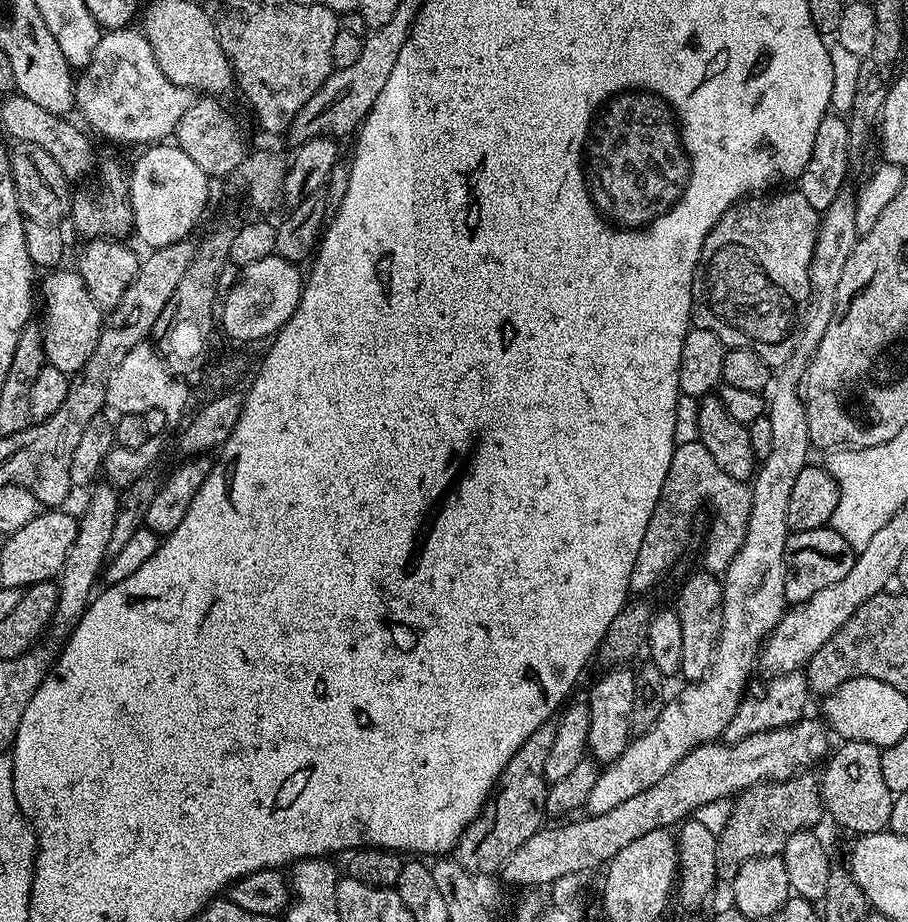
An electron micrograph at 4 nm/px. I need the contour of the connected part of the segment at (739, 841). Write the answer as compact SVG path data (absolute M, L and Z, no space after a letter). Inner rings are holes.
M805 770L791 780L769 780L739 793L731 805L726 826L718 834L719 855L733 862L780 856L790 834L815 829L826 809L820 796L820 781L812 774Z

